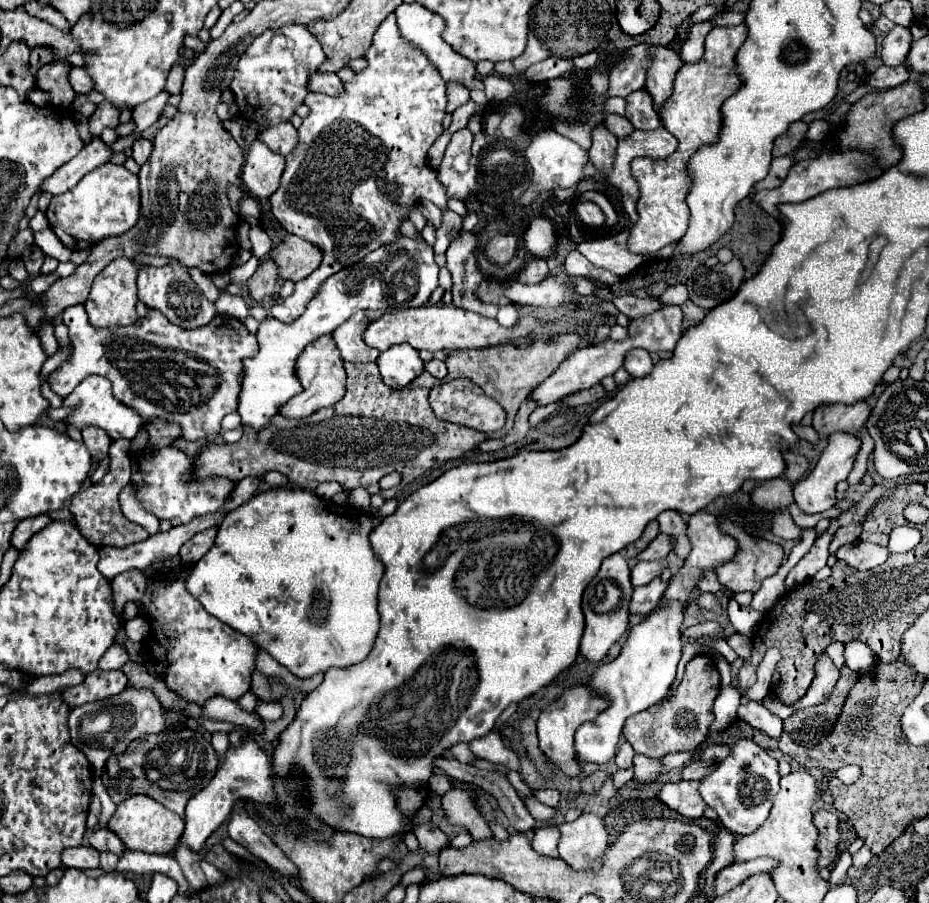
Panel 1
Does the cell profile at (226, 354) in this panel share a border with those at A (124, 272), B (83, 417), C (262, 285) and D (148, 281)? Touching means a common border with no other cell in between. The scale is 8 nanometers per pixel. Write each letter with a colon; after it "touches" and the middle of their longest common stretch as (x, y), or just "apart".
A: touches (106, 326)
B: touches (111, 392)
C: apart
D: touches (178, 325)

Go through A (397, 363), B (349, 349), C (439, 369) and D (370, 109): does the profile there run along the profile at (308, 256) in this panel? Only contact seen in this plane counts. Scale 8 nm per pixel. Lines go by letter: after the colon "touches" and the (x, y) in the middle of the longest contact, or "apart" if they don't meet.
A: apart
B: apart
C: apart
D: touches (312, 245)

